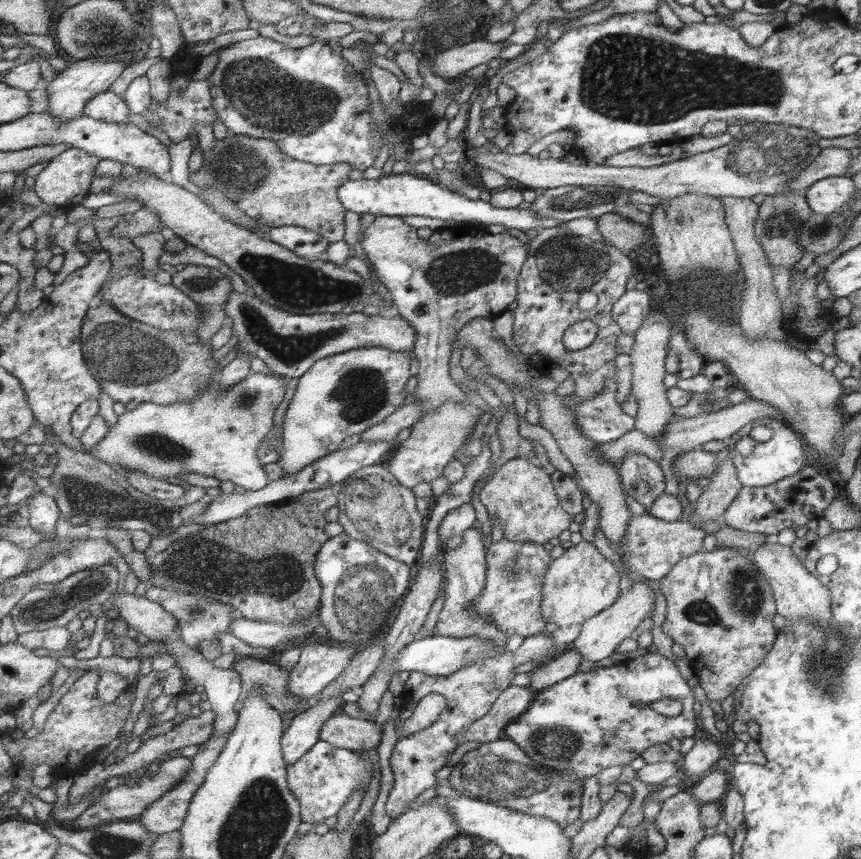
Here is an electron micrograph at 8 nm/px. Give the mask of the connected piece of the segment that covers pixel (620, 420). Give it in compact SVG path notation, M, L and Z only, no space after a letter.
M616 376L607 379L603 392L592 398L579 400L574 396L563 397L579 429L585 437L598 444L614 441L635 428L635 418L622 411L615 394L618 388Z

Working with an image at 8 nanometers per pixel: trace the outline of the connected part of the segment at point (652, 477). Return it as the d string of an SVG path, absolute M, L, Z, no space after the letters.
M628 451L618 466L623 490L643 504L648 511L660 493L664 493L664 474L660 465L649 456Z

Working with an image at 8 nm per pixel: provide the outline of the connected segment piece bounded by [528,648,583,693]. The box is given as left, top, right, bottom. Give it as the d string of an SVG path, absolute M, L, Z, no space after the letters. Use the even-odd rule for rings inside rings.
M570 648L568 651L560 652L556 658L530 672L531 678L528 688L536 693L566 681L570 676L574 676L576 668L580 666L582 661L583 658L577 653L577 650Z

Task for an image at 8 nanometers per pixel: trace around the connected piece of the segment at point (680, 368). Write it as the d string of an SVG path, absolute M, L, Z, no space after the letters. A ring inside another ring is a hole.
M685 333L671 335L666 352L666 370L668 376L676 374L680 379L689 379L700 374L706 361L694 350L688 348Z

